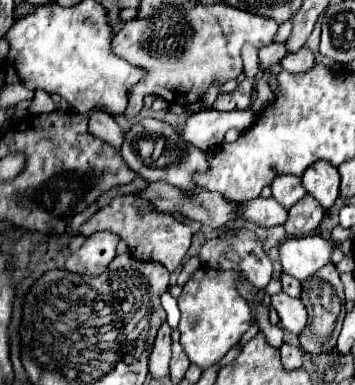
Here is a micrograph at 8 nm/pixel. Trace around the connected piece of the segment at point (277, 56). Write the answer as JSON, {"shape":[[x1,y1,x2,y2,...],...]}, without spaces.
{"shape":[[270,44,260,48,260,60,262,60,262,68,270,68,272,64,280,62,284,58,284,44]]}

